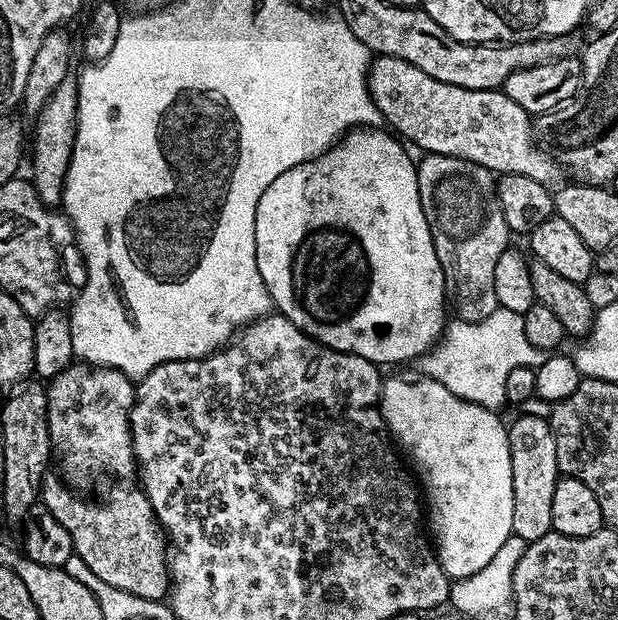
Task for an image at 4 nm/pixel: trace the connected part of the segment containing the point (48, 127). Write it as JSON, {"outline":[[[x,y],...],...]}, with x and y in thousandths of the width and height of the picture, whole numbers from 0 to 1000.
{"outline":[[[105,126],[95,137],[95,144],[83,150],[76,169],[70,169],[70,176],[57,187],[57,198],[60,198],[60,206],[50,211],[50,250],[53,244],[50,294],[68,329],[86,337],[100,326],[105,313],[105,281],[118,252],[118,229],[125,213],[123,126]]]}

